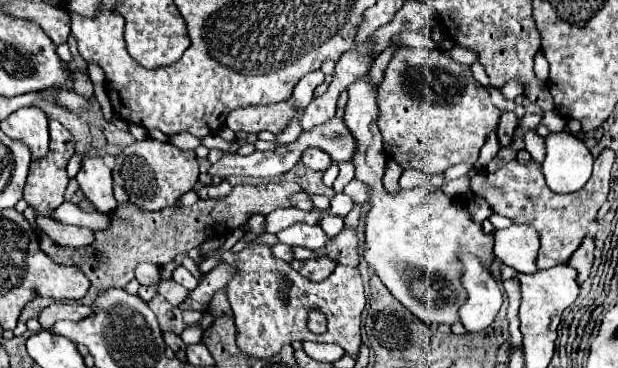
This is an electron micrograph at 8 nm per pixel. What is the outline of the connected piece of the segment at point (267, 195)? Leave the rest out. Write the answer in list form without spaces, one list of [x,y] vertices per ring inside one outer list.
[[[267,182],[267,184],[239,184],[233,186],[231,194],[217,200],[199,200],[191,208],[163,208],[161,212],[141,212],[131,202],[117,204],[115,210],[107,212],[109,228],[93,232],[95,240],[89,246],[81,248],[69,248],[55,244],[45,232],[39,236],[39,248],[53,258],[57,264],[69,264],[77,266],[91,282],[93,292],[85,296],[87,304],[93,306],[99,294],[103,294],[109,288],[125,288],[135,278],[135,266],[141,262],[149,262],[155,266],[165,266],[175,260],[179,252],[185,252],[189,248],[197,248],[205,240],[209,240],[213,234],[221,236],[229,230],[241,228],[253,214],[267,216],[269,212],[277,208],[289,206],[289,196],[299,192],[301,186],[295,182]]]

